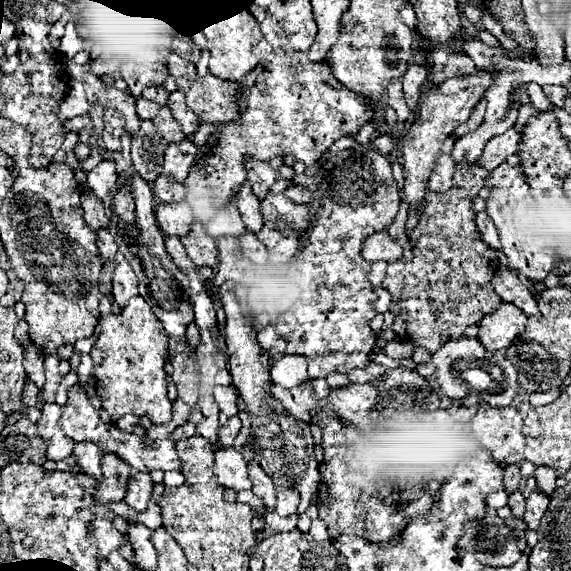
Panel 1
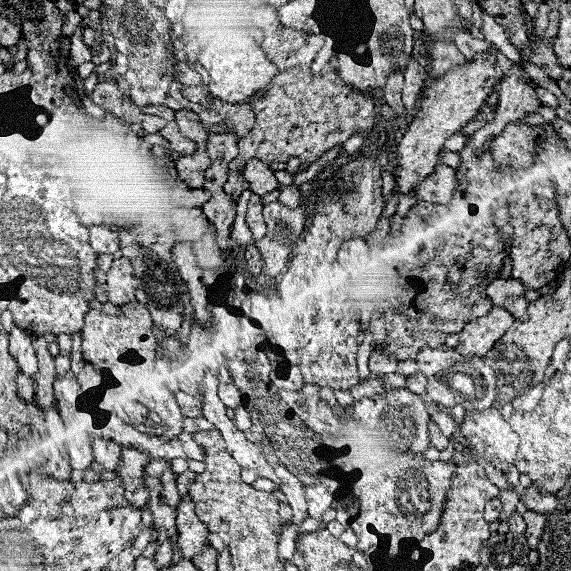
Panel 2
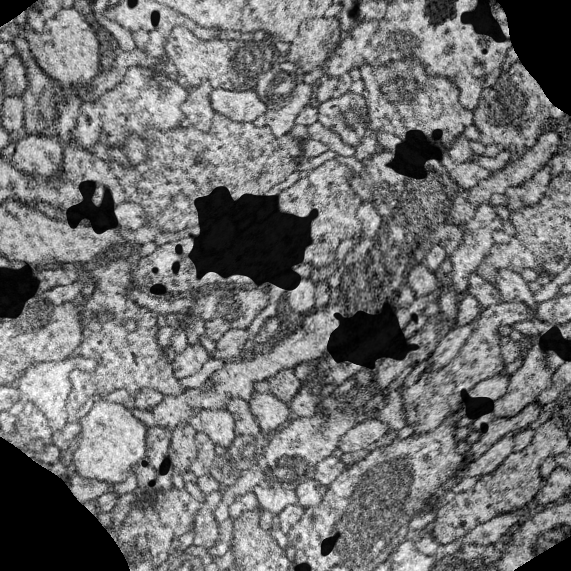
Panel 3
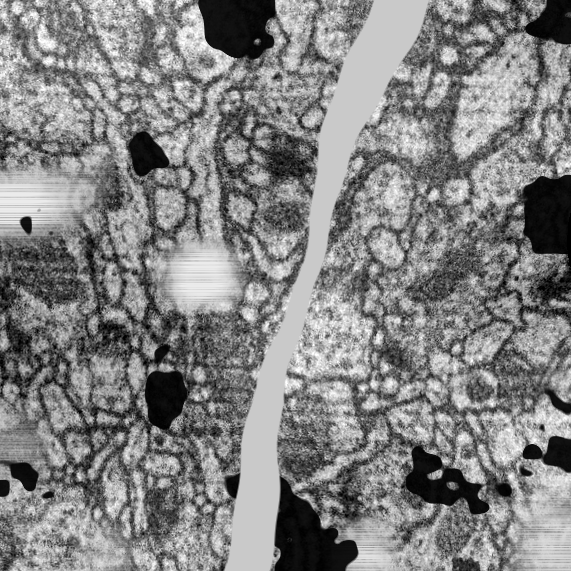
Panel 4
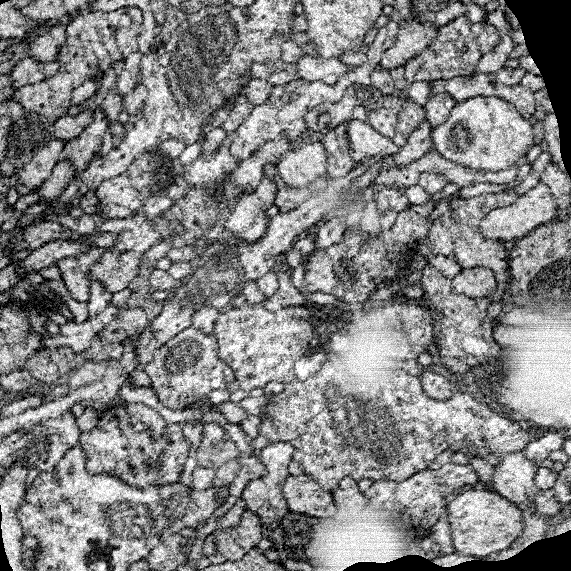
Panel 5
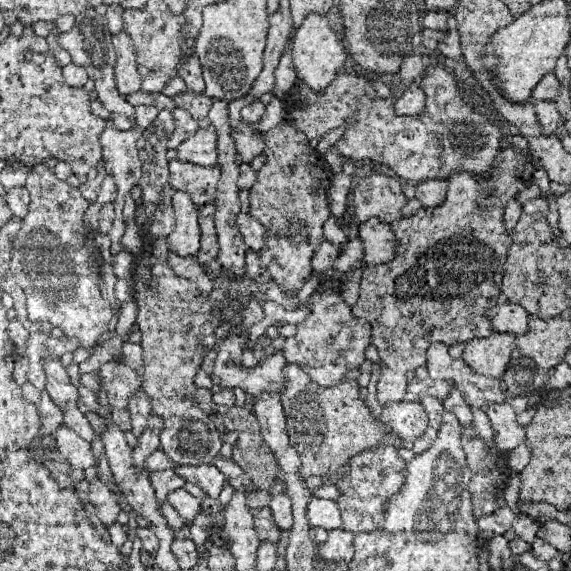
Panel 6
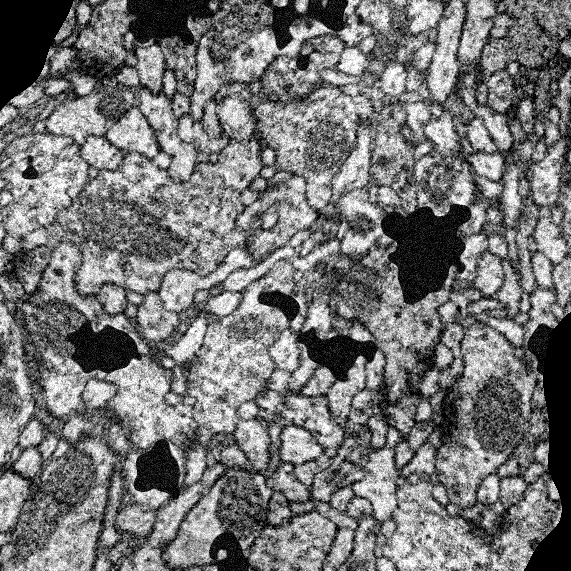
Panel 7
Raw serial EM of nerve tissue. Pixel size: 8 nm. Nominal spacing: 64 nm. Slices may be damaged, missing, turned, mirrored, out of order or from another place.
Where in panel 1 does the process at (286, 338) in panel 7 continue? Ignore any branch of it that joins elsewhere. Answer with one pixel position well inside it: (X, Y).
(249, 204)

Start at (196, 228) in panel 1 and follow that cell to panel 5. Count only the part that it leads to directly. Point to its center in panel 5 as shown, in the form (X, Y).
(287, 199)

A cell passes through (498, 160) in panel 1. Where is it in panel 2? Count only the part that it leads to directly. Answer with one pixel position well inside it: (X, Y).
(514, 149)

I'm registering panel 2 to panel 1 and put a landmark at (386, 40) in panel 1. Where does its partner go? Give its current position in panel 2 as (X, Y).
(391, 37)

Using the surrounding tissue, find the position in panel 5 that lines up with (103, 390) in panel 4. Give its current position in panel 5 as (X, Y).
(115, 188)

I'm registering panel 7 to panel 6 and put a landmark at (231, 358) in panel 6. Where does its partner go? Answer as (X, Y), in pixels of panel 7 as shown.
(365, 230)

